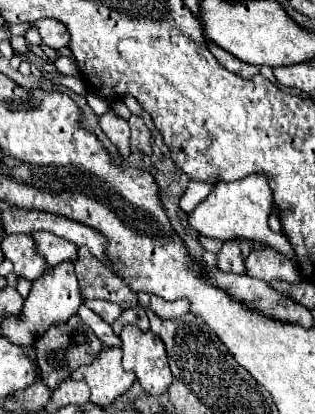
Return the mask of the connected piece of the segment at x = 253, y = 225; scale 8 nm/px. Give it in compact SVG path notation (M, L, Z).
M252 173L238 181L218 183L216 189L190 213L188 221L190 221L192 229L196 229L200 235L206 235L206 237L214 237L214 239L222 239L222 241L228 241L234 237L244 237L250 241L266 243L266 245L278 249L284 257L298 266L288 237L274 233L268 227L268 215L272 213L272 207L274 207L274 197L272 197L272 189L270 189L266 177L262 177L262 173L256 173L256 175Z

